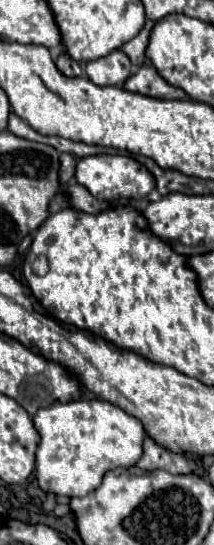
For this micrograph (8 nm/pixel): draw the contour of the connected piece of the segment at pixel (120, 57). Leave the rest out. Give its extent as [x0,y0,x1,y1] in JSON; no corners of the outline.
[85,50,131,86]

